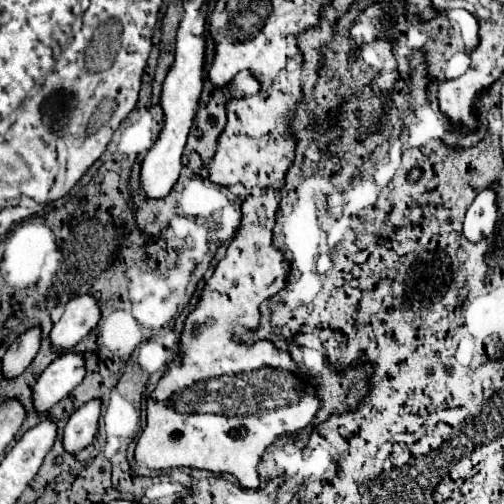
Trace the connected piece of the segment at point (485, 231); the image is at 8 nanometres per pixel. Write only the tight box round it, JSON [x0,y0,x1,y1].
[463,189,497,241]

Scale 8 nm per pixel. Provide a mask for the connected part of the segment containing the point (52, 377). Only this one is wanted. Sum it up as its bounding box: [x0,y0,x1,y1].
[31,353,85,415]

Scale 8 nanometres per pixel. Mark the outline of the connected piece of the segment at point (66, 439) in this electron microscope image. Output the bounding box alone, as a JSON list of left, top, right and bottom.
[63,399,101,455]

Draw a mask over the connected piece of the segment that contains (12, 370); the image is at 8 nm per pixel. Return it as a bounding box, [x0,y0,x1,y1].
[1,327,41,379]

